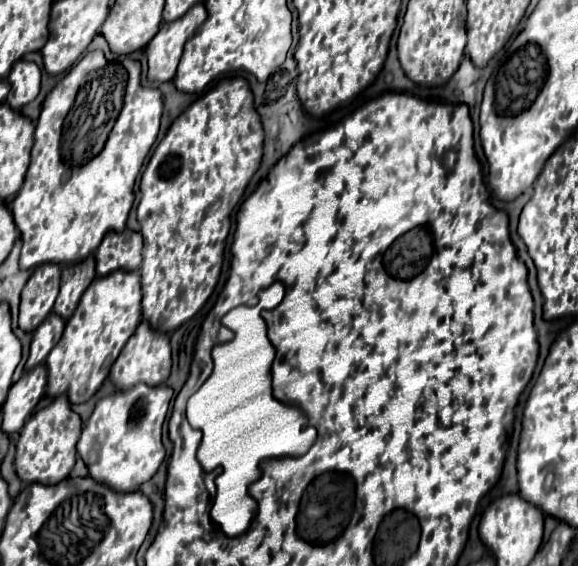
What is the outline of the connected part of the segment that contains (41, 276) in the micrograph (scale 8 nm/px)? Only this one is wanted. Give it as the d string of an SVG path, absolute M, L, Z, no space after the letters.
M46 263L36 267L20 297L20 329L34 331L52 311L60 287L60 267Z

